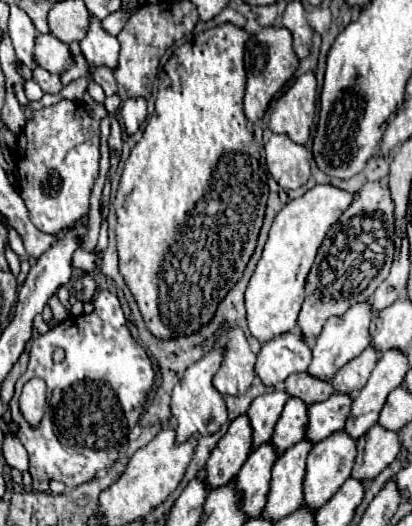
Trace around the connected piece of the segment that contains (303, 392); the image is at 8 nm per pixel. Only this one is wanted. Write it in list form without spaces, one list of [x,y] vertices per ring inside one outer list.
[[[299,372],[299,374],[289,376],[283,386],[285,386],[285,390],[291,396],[301,398],[305,404],[321,402],[321,400],[329,398],[335,392],[333,386],[331,386],[331,382],[317,380],[315,376],[309,376],[309,372]]]

